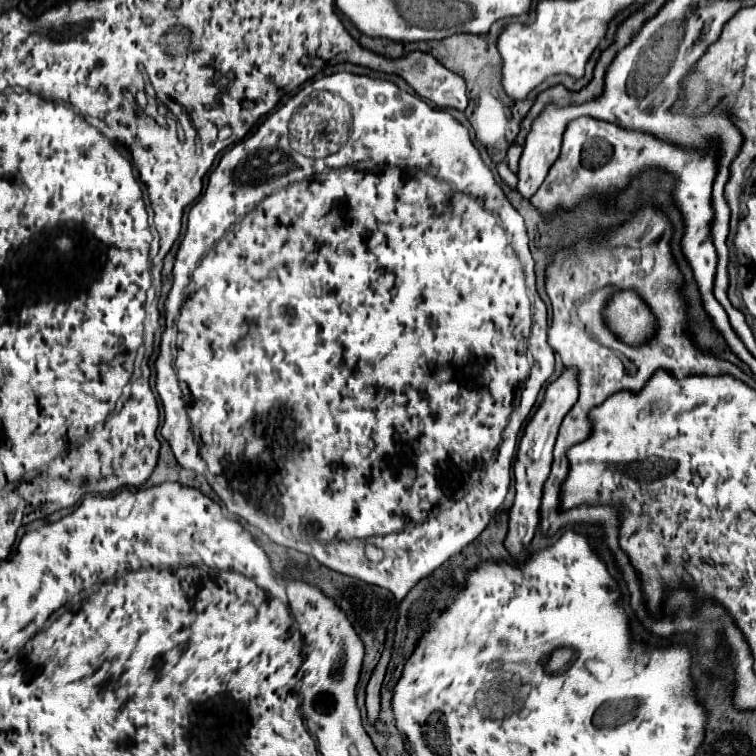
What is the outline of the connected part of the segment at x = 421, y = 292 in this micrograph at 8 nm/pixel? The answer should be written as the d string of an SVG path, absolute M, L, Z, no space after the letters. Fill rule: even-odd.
M334 73L322 79L314 79L312 83L308 83L306 87L302 87L294 97L290 97L280 109L276 109L270 117L266 117L260 127L248 135L246 139L242 139L240 143L236 143L230 151L226 151L218 163L218 167L210 173L208 177L208 187L206 191L198 197L198 201L192 205L190 213L188 213L188 227L186 227L186 235L180 241L180 247L176 251L174 257L174 269L172 269L172 289L168 293L168 299L164 303L164 315L166 315L166 327L162 333L162 343L160 343L160 353L154 361L154 369L156 369L156 391L162 399L164 405L164 413L166 413L166 421L162 425L162 437L170 443L176 461L184 467L184 469L194 469L200 475L206 475L206 481L210 483L210 487L216 491L216 495L224 501L226 509L238 517L242 517L244 521L248 521L254 527L260 527L274 543L284 545L284 547L292 547L296 551L304 551L312 557L316 557L322 565L350 575L354 579L362 579L366 583L378 585L388 589L394 599L400 603L406 593L426 575L430 575L434 569L438 569L444 561L448 561L452 555L460 553L468 543L472 543L482 531L484 527L490 523L492 515L496 513L496 509L502 505L508 487L510 487L510 469L512 469L512 461L516 455L516 439L518 439L518 431L522 429L524 421L528 419L538 393L542 389L542 385L552 377L554 373L554 349L548 345L546 341L546 333L548 333L548 325L546 325L546 305L542 303L540 295L536 289L536 273L535 262L532 258L529 249L529 238L526 227L524 227L524 219L520 217L520 213L510 205L510 201L506 199L502 187L494 181L494 177L490 177L490 169L488 165L484 165L480 151L474 147L468 129L456 121L452 117L452 113L448 111L440 111L430 107L426 101L422 101L416 95L410 95L402 89L398 89L391 81L382 81L382 79L372 79L366 75L352 75L352 73ZM312 91L332 91L338 93L342 99L346 99L352 107L352 133L348 143L334 155L328 155L324 159L310 159L304 157L302 153L296 153L290 147L288 141L288 123L292 113L304 103L304 99L312 93ZM270 197L270 209L258 209L258 205ZM368 537L376 537L380 543L380 549L384 551L382 561L372 563L366 559L364 553L364 541Z

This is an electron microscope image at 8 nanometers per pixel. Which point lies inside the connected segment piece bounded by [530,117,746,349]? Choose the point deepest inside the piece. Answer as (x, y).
(598, 159)

